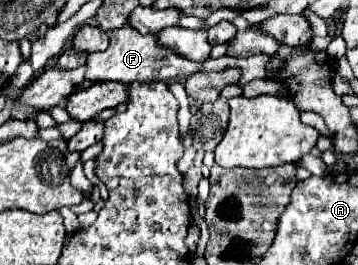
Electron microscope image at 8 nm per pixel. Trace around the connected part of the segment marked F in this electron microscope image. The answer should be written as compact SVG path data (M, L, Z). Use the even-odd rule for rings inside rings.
M130 24L122 26L122 28L114 28L108 32L110 36L110 46L104 52L96 52L88 56L88 70L86 70L86 78L88 80L116 80L116 82L148 82L148 80L172 80L178 76L190 76L194 72L218 72L224 70L228 66L238 66L242 68L242 78L238 84L246 84L254 78L266 78L264 66L270 60L268 56L260 54L260 56L248 56L248 58L236 58L231 56L222 56L220 58L208 58L205 62L190 62L182 56L178 56L176 52L170 52L168 48L162 48L162 44L158 44L158 36L156 34L140 34L136 28L130 28Z

